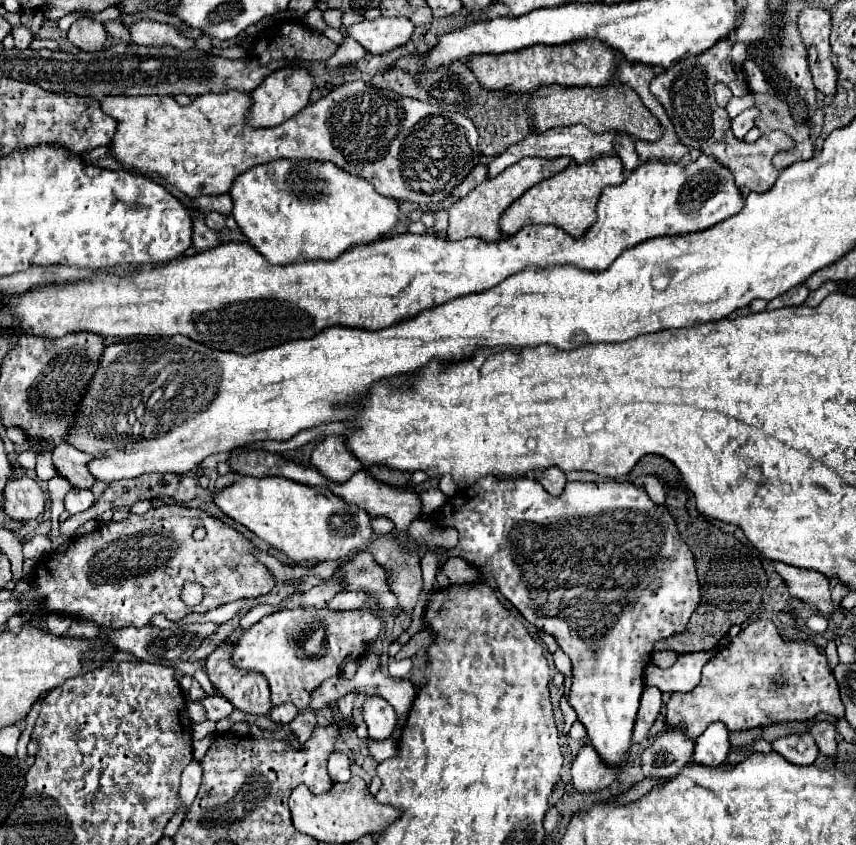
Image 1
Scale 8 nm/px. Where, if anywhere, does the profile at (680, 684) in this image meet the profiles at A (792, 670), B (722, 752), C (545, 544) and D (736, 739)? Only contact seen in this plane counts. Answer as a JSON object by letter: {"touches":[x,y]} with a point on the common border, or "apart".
{"A":{"touches":[700,676]},"B":"apart","C":{"touches":[643,673]},"D":"apart"}

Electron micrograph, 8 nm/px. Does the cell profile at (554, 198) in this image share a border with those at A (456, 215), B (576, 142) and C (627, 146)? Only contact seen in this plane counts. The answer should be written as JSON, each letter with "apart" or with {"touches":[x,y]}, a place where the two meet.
{"A":{"touches":[525,192]},"B":{"touches":[596,160]},"C":{"touches":[621,162]}}

